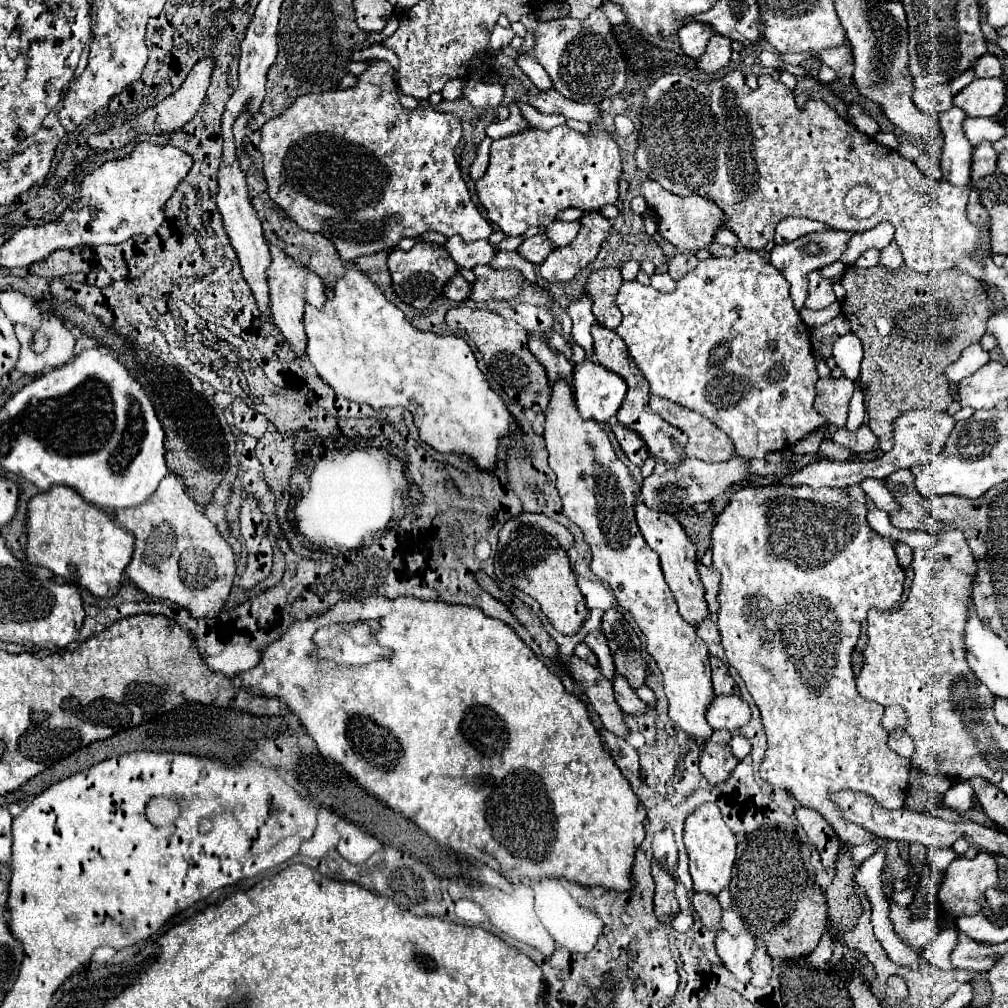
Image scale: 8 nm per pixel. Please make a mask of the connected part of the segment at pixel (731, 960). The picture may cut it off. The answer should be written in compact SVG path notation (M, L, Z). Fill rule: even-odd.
M720 931L716 937L716 951L724 967L732 971L738 981L750 983L752 969L748 969L748 961L752 959L752 953L756 951L754 937L750 937L748 933L732 937L728 931Z

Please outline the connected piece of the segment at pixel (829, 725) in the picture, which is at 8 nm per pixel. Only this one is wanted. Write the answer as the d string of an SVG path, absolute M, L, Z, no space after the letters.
M778 483L740 487L716 519L716 527L712 531L712 551L714 551L712 567L718 569L722 575L720 595L718 595L718 601L720 601L718 629L722 635L722 647L726 651L728 665L738 671L738 675L746 683L746 689L750 691L756 707L760 709L762 725L764 725L766 737L768 737L768 751L766 751L766 757L760 765L760 777L764 781L792 793L800 801L802 807L816 809L834 827L834 831L844 847L856 847L856 845L870 843L878 837L874 833L868 833L868 829L860 829L860 825L850 825L848 821L844 821L844 817L840 817L840 809L836 809L836 801L832 801L832 793L838 793L844 789L868 793L884 809L902 809L906 793L908 793L908 773L912 769L912 763L910 763L910 759L900 757L896 751L890 749L890 745L888 745L890 733L882 727L884 707L862 699L860 693L856 691L856 677L852 671L852 649L860 637L862 621L866 619L866 613L870 611L870 607L888 609L900 601L904 571L896 561L896 553L894 553L896 541L880 537L878 533L872 533L872 529L868 529L868 519L866 519L868 505L864 505L864 501L868 501L868 495L864 493L864 489L856 483L856 485L848 487L848 493L844 493L844 489L808 489L808 485L778 485Z

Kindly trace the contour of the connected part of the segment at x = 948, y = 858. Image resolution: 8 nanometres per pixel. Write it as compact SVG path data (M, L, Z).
M952 847L950 849L934 849L928 851L926 862L934 873L944 873L956 857L960 857L960 855Z

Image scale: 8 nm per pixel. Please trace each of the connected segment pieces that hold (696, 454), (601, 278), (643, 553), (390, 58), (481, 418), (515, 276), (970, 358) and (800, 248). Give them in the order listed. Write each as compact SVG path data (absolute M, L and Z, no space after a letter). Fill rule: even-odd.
M650 397L650 409L672 426L684 431L688 437L685 447L687 457L716 463L728 461L736 455L730 437L712 425L712 421L708 421L704 415L660 397Z
M606 267L606 269L592 271L584 289L586 293L594 297L592 313L596 321L606 329L616 329L622 321L622 313L616 305L616 295L620 285L622 285L620 269Z
M564 381L556 385L544 413L544 439L550 467L558 477L556 485L562 497L562 513L584 531L584 539L592 549L592 573L614 591L616 601L632 613L646 635L648 653L654 657L664 677L670 719L686 735L698 743L706 743L714 733L706 721L706 709L716 697L710 681L708 647L696 635L696 627L684 623L680 617L672 591L664 581L658 553L646 545L636 525L632 505L636 497L640 497L640 485L632 479L628 467L618 461L602 423L584 421L584 417L580 417L574 391L568 389Z
M382 41L370 45L367 49L354 51L354 53L352 53L352 62L365 61L368 59L384 59L384 61L388 61L388 63L394 67L394 71L398 71L398 67L400 67L398 55L396 55L392 49L384 47Z
M350 269L336 281L336 285L326 293L324 309L316 311L312 305L306 305L304 327L306 357L314 365L316 373L338 395L356 403L368 403L374 409L402 405L414 415L414 423L424 443L432 445L440 453L452 451L458 455L470 455L478 467L492 469L496 463L498 439L512 433L510 425L514 419L500 395L490 389L466 339L416 329L406 315L384 297L382 289L360 269Z
M490 265L474 267L476 281L472 283L472 301L510 301L524 289L524 277L518 269L494 269Z
M976 343L976 345L970 345L968 349L962 351L962 355L958 357L958 361L954 361L948 369L946 369L946 377L952 379L954 383L962 381L964 377L972 375L976 369L980 369L982 365L988 363L988 353Z
M818 231L818 233L808 233L804 237L798 237L790 243L776 245L770 251L770 263L784 275L784 279L790 283L790 295L794 301L794 307L800 311L806 301L806 289L808 289L808 273L814 269L822 269L834 261L840 259L846 241L854 235L854 231Z

